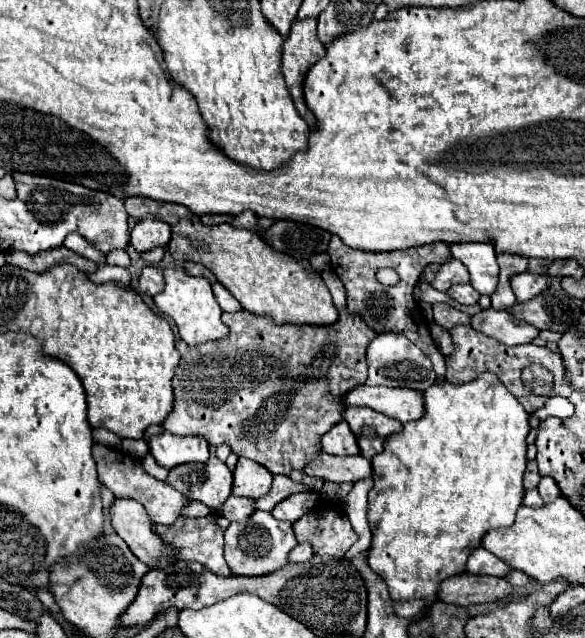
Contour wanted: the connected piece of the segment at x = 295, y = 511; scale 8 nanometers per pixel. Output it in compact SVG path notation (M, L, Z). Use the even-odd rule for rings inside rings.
M298 492L292 494L290 498L284 498L274 510L274 518L276 520L286 520L286 522L296 522L298 518L302 518L306 512L310 512L312 508L318 506L320 496L314 492Z

